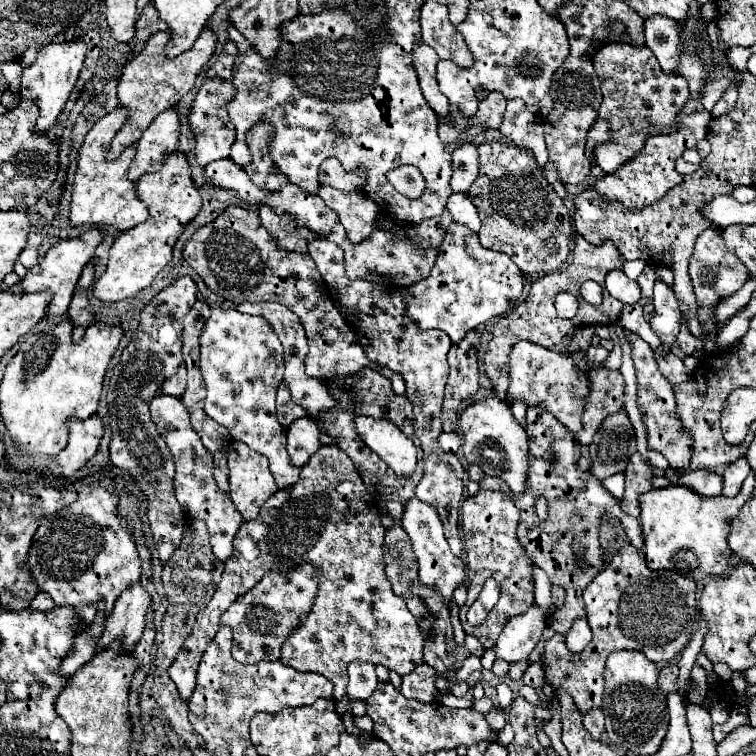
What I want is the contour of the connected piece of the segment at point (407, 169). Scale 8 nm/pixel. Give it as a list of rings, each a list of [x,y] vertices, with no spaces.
[[[402,165],[387,174],[389,182],[395,186],[397,192],[403,196],[416,199],[422,195],[426,185],[425,180],[418,168],[413,165]]]

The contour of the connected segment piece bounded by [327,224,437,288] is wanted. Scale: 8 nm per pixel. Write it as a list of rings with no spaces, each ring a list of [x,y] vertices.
[[[337,224],[333,226],[333,234],[327,236],[329,242],[337,244],[345,252],[345,274],[349,280],[365,280],[385,286],[401,287],[411,286],[423,278],[429,276],[433,264],[435,264],[435,250],[421,250],[413,246],[409,240],[393,240],[391,232],[385,232],[381,228],[375,228],[369,242],[361,242],[361,246],[353,246],[345,238],[345,230]]]

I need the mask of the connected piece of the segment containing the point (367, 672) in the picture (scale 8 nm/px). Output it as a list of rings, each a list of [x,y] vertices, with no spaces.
[[[351,662],[349,664],[349,686],[347,698],[365,702],[377,688],[375,666],[367,662]]]

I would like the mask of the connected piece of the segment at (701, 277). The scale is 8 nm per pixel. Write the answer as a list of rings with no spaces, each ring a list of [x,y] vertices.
[[[709,228],[697,236],[697,242],[689,260],[689,276],[693,282],[697,304],[703,308],[711,308],[719,300],[735,294],[749,280],[749,272],[745,272],[743,262],[733,252],[727,250],[721,230],[715,230],[715,228]]]

